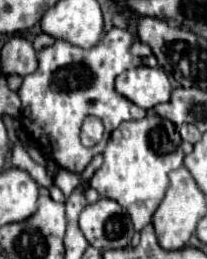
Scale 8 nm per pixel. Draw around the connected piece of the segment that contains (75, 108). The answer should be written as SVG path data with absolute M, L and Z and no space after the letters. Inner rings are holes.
M114 27L92 49L80 49L66 41L56 41L38 53L38 69L32 75L26 75L18 89L22 99L20 123L28 139L58 167L80 175L92 157L104 151L110 133L120 123L146 117L146 109L114 93L114 77L142 65L140 57L136 59L130 55L130 45L132 33ZM86 115L96 115L104 123L102 141L90 149L80 143L80 125Z

